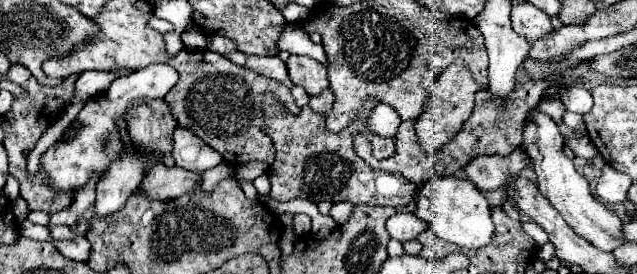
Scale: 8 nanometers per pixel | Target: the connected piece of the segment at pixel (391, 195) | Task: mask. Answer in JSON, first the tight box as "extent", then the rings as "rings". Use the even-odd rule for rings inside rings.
{"extent":[265,94,415,206],"rings":[[[265,94],[265,134],[269,134],[269,138],[273,140],[275,146],[275,160],[269,166],[269,180],[271,180],[271,198],[275,200],[293,200],[293,198],[309,198],[313,202],[321,202],[321,200],[329,200],[329,202],[351,202],[351,204],[377,204],[377,206],[405,206],[409,202],[413,202],[415,196],[415,184],[409,182],[407,178],[399,176],[399,174],[389,174],[383,170],[373,170],[365,160],[361,160],[353,148],[353,134],[355,132],[363,132],[371,144],[373,144],[373,154],[381,156],[381,158],[389,158],[395,154],[395,136],[379,136],[373,134],[365,122],[369,118],[369,108],[361,108],[361,112],[357,114],[357,120],[353,124],[349,124],[349,128],[343,128],[341,132],[329,132],[325,128],[325,114],[313,112],[309,106],[303,106],[301,114],[289,114],[285,112],[285,106],[277,100],[277,96],[273,94]]]}

